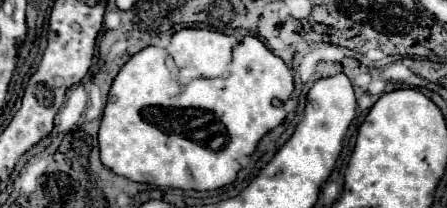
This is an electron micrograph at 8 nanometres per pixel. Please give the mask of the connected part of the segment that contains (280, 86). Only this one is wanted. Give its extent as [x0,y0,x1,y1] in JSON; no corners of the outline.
[99,28,295,190]

